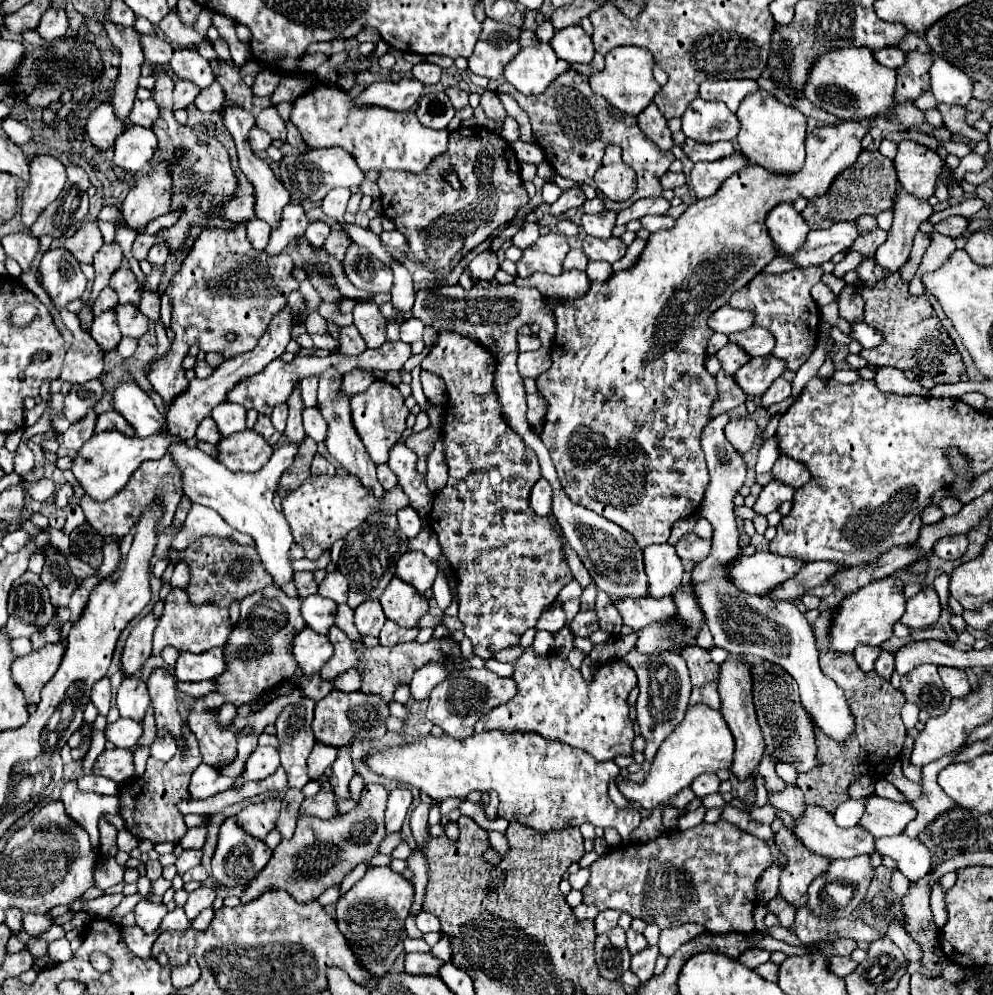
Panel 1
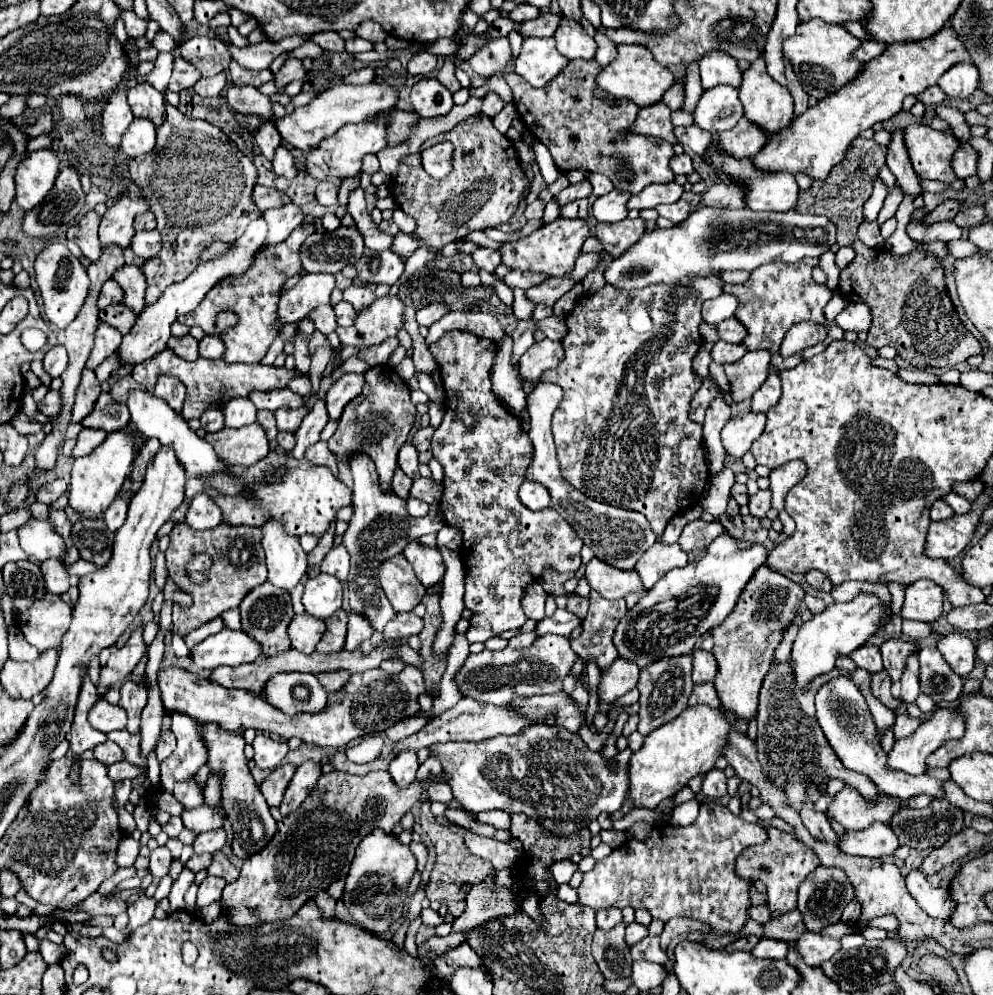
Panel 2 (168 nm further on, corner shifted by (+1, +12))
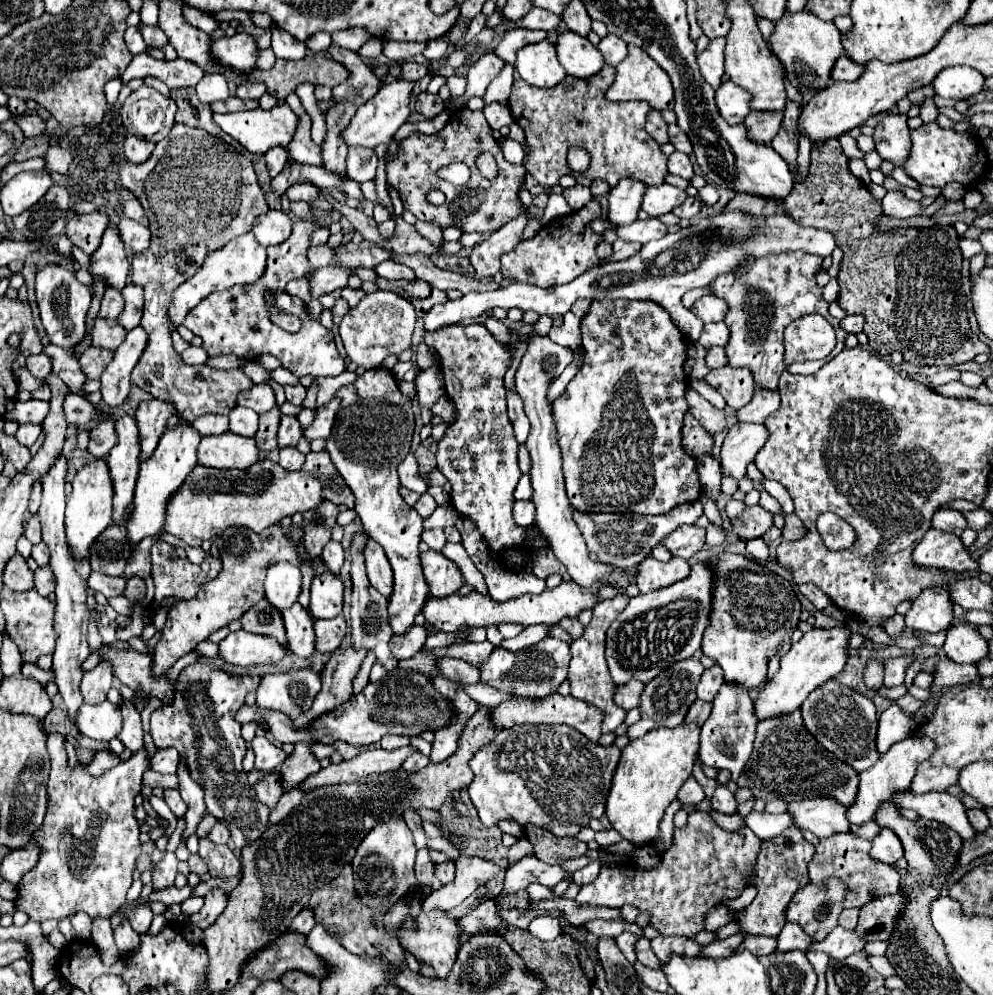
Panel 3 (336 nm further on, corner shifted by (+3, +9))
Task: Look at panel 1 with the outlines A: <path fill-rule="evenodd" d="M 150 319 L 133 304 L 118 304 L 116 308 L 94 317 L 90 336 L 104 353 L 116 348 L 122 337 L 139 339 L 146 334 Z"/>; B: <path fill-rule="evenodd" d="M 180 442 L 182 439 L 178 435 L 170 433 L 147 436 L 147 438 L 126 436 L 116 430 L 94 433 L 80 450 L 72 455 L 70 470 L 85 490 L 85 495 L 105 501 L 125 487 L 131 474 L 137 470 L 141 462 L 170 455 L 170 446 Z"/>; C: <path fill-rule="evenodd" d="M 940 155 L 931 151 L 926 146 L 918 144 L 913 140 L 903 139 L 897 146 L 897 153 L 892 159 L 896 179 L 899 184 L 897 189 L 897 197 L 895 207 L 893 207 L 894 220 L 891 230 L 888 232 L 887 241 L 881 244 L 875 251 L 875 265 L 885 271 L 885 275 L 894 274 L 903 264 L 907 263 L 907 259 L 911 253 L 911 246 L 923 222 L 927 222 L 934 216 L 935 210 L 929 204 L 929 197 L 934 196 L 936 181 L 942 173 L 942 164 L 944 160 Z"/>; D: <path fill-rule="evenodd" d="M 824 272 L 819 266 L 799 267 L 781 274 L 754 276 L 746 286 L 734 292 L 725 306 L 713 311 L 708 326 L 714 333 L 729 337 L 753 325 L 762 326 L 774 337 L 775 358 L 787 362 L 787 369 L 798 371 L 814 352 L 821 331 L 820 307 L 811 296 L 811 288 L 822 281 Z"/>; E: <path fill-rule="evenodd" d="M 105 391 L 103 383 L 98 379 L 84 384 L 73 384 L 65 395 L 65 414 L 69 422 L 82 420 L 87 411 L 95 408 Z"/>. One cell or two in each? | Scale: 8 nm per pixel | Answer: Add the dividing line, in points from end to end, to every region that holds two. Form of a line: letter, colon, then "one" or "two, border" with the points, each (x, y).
A: two, border (114, 308), (116, 323), (122, 336)
B: one
C: two, border (899, 187), (910, 195), (927, 201)
D: two, border (727, 303), (733, 307), (751, 311), (754, 315), (755, 324)
E: one

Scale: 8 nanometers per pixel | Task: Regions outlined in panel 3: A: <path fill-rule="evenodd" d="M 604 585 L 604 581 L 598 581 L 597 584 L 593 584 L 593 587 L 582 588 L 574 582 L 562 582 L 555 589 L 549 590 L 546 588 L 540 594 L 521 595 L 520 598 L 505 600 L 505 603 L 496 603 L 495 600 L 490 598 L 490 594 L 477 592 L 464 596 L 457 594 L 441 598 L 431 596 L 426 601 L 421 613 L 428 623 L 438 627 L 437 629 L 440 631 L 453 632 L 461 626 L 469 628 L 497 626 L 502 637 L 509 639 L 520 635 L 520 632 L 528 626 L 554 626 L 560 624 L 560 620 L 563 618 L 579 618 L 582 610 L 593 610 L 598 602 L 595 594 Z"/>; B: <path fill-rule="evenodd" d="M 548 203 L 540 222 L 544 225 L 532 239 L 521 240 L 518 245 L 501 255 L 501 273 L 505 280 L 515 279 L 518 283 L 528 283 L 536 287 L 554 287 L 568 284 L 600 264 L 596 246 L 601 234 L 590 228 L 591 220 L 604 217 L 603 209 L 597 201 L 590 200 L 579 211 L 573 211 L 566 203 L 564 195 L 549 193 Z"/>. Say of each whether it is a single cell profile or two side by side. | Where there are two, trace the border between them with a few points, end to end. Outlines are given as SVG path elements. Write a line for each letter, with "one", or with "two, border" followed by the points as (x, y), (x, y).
A: two, border (498, 626), (502, 621), (515, 621), (525, 626)
B: two, border (572, 212), (554, 218), (544, 225)

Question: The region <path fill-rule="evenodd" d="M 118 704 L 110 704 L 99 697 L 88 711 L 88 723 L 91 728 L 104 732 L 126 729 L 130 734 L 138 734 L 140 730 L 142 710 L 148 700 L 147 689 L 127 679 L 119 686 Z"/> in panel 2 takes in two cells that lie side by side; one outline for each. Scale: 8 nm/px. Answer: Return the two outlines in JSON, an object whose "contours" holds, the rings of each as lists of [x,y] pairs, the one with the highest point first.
{"contours":[[[[127,679],[119,686],[120,699],[118,705],[127,712],[126,730],[130,734],[138,734],[140,730],[142,710],[148,700],[147,689]]],[[[99,697],[88,711],[88,723],[91,728],[104,732],[124,730],[127,726],[127,712],[118,704],[110,704],[108,700]]]]}

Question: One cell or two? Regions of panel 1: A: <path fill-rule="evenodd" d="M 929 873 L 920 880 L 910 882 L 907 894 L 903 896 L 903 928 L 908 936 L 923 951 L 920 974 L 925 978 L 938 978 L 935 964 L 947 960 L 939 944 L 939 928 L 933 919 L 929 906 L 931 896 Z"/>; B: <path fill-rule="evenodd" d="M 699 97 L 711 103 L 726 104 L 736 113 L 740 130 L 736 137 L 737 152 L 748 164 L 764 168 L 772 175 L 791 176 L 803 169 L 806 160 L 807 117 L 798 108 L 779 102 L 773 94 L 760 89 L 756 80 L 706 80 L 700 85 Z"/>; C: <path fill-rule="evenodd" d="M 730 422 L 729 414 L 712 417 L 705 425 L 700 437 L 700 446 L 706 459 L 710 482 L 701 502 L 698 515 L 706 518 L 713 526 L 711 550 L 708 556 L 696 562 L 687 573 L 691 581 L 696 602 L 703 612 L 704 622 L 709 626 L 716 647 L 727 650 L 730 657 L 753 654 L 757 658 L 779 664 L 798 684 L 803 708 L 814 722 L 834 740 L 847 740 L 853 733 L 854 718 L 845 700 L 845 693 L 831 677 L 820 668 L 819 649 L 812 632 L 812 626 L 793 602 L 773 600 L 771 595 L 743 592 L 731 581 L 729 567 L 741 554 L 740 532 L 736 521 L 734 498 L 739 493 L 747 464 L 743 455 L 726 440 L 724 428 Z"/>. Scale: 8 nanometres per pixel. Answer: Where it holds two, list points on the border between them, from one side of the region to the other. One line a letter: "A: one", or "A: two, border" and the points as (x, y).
A: one
B: two, border (760, 89), (750, 93), (739, 104), (736, 112)
C: one

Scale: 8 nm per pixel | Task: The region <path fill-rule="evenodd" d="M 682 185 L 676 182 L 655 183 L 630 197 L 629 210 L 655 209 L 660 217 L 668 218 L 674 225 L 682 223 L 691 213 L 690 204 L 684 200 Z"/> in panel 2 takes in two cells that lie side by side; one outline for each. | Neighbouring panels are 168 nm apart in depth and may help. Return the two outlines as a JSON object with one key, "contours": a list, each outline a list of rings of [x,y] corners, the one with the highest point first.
{"contours":[[[[676,182],[655,183],[643,188],[640,193],[630,197],[627,203],[629,210],[655,209],[659,204],[676,202],[685,193],[682,185]]],[[[683,198],[673,203],[659,204],[655,210],[660,217],[668,218],[674,225],[682,223],[691,213],[690,204]]]]}

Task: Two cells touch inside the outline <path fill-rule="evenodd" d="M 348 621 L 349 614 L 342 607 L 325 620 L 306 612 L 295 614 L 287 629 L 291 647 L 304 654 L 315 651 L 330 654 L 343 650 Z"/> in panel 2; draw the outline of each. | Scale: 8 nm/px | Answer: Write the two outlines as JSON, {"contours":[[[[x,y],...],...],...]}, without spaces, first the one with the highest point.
{"contours":[[[[342,607],[333,612],[329,618],[325,618],[325,632],[318,642],[316,651],[320,654],[330,654],[343,650],[348,621],[349,614]]],[[[295,614],[290,621],[287,634],[291,640],[291,647],[304,654],[316,651],[318,642],[325,632],[325,620],[311,616],[311,614]]]]}

